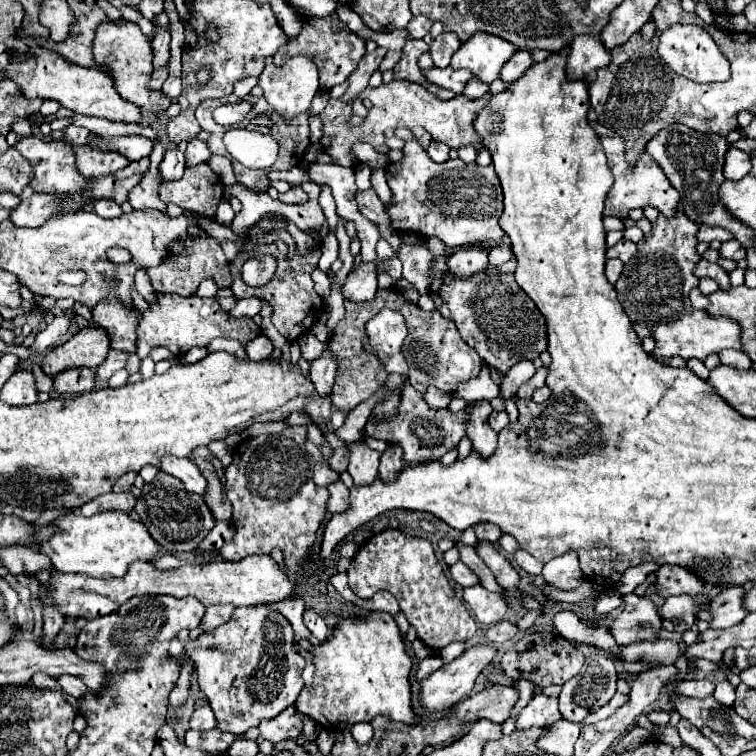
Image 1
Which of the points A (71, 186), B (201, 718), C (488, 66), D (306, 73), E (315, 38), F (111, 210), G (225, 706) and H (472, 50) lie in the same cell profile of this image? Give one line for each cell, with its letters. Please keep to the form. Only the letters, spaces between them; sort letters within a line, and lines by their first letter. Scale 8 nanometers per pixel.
A
B
C H
D
E
F
G

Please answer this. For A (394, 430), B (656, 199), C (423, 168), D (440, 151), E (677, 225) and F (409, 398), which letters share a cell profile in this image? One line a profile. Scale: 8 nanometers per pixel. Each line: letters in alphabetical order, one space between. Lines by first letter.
A F
B
C
D
E

